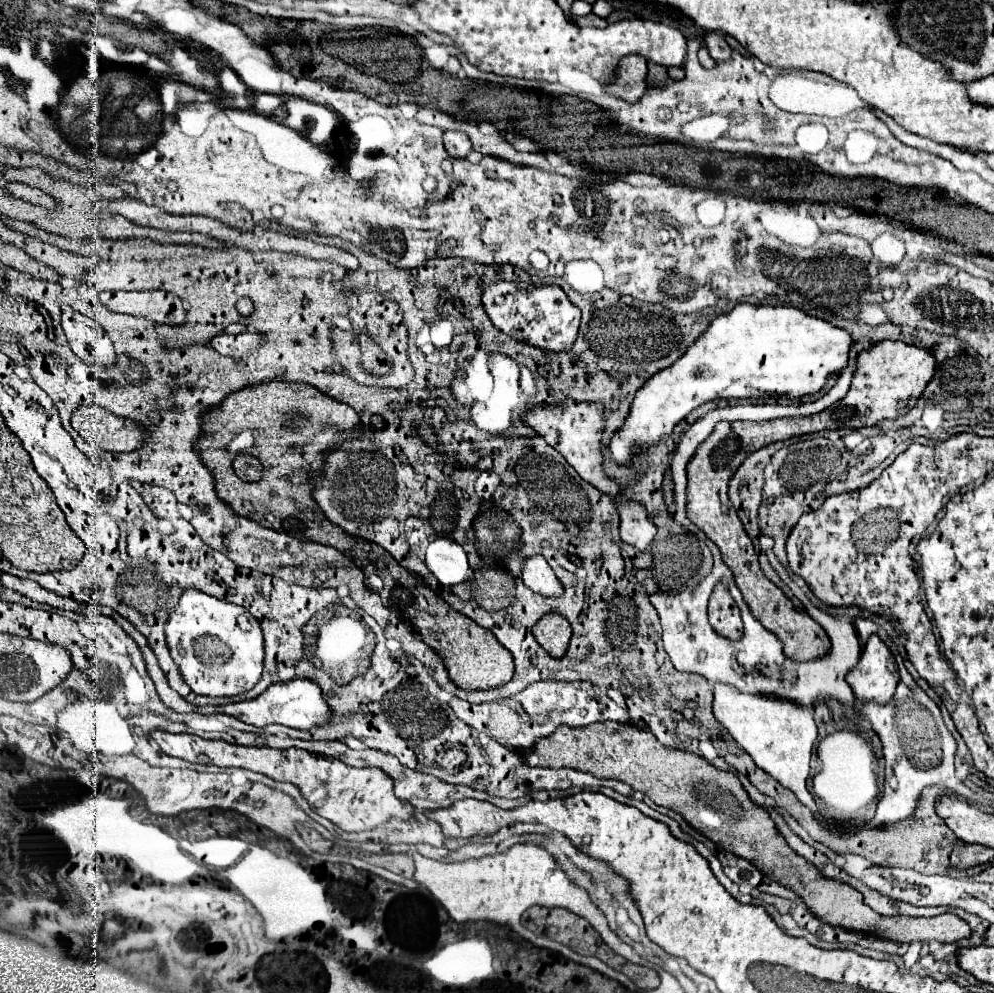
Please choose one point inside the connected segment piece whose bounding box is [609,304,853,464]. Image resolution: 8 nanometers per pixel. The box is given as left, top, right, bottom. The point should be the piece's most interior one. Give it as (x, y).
(754, 351)

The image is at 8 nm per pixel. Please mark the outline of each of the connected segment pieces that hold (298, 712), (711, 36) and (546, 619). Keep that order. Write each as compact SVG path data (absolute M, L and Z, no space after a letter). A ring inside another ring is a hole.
M293 678L289 682L275 682L271 684L263 694L259 694L257 698L251 700L243 700L243 702L231 702L225 706L191 706L193 712L199 714L227 714L233 716L245 724L253 724L253 726L267 726L267 724L283 724L289 728L299 728L299 730L309 730L313 726L325 724L331 718L329 706L325 704L325 700L321 698L321 692L317 690L317 684L307 680L307 678Z
M719 30L707 32L707 34L703 36L703 42L705 42L705 46L707 46L707 50L709 50L709 54L711 54L711 58L713 58L715 62L725 62L725 60L731 58L731 48L729 48L729 44L725 42L723 32L719 32Z
M547 614L543 616L533 628L543 628L543 638L545 638L545 650L553 658L563 658L569 640L571 640L571 626L569 622L559 616L559 614Z

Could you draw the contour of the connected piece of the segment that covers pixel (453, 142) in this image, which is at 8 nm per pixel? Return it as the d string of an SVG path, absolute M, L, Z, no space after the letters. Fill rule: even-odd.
M449 130L443 134L443 142L445 142L445 150L455 158L467 158L467 154L471 152L471 140L465 132Z

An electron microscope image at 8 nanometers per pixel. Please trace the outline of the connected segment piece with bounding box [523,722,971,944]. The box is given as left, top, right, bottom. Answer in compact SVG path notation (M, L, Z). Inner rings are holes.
M595 722L595 724L583 726L583 728L559 726L559 730L555 730L555 734L551 734L551 738L541 738L539 742L535 742L535 746L523 756L523 762L527 766L543 766L543 768L573 768L573 770L589 772L589 774L593 774L597 778L621 780L621 782L629 784L633 790L645 792L655 804L665 806L665 808L681 814L683 820L691 828L695 828L697 832L701 832L703 836L713 840L719 848L729 850L729 852L749 860L767 878L791 888L797 896L801 896L805 900L807 908L815 916L823 918L823 922L827 922L831 926L841 926L841 928L847 928L847 930L873 934L873 936L879 936L879 938L885 938L885 940L893 940L893 942L931 942L931 940L937 940L941 944L947 944L947 942L959 942L963 938L971 938L969 924L965 920L961 920L957 914L941 914L941 916L933 916L933 918L911 918L911 916L887 918L887 916L875 914L863 902L863 896L859 894L859 890L851 888L845 882L839 882L839 880L833 880L833 878L825 878L817 870L815 864L807 862L803 856L793 852L787 846L785 838L775 828L775 822L769 818L767 810L763 806L757 806L749 798L749 794L745 792L745 788L741 786L741 782L737 780L737 776L733 772L717 770L713 764L709 764L699 754L663 746L649 730L637 728L633 724L621 724L621 722Z

